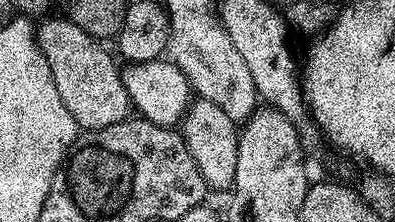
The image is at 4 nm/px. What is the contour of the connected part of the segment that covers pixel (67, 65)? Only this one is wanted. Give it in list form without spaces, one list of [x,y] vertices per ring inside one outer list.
[[[60,19],[38,23],[35,31],[37,45],[47,58],[47,66],[51,66],[51,78],[55,78],[63,106],[71,110],[71,118],[75,118],[81,130],[106,128],[115,126],[115,122],[123,122],[130,115],[131,105],[123,86],[122,69],[113,61],[114,53],[109,53],[102,41],[75,26],[75,22]]]

